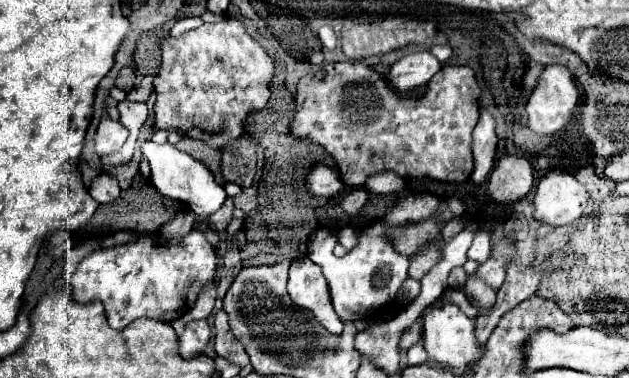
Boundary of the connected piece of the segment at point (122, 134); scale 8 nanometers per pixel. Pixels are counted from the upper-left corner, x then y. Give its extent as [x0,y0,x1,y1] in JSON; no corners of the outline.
[96,117,128,157]

